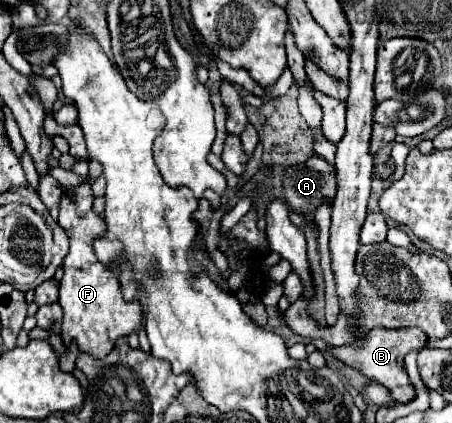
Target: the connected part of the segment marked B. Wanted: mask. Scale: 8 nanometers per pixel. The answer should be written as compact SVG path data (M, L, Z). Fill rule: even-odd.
M372 328L370 334L366 334L366 342L362 342L362 338L358 340L358 346L348 344L348 346L328 346L328 354L332 354L334 358L342 360L344 364L362 370L364 376L378 380L380 384L384 384L394 400L398 402L410 402L416 396L416 390L412 386L412 382L408 380L408 374L404 370L404 356L414 350L420 348L426 342L426 334L420 328L402 328L402 330L388 330L388 328Z

